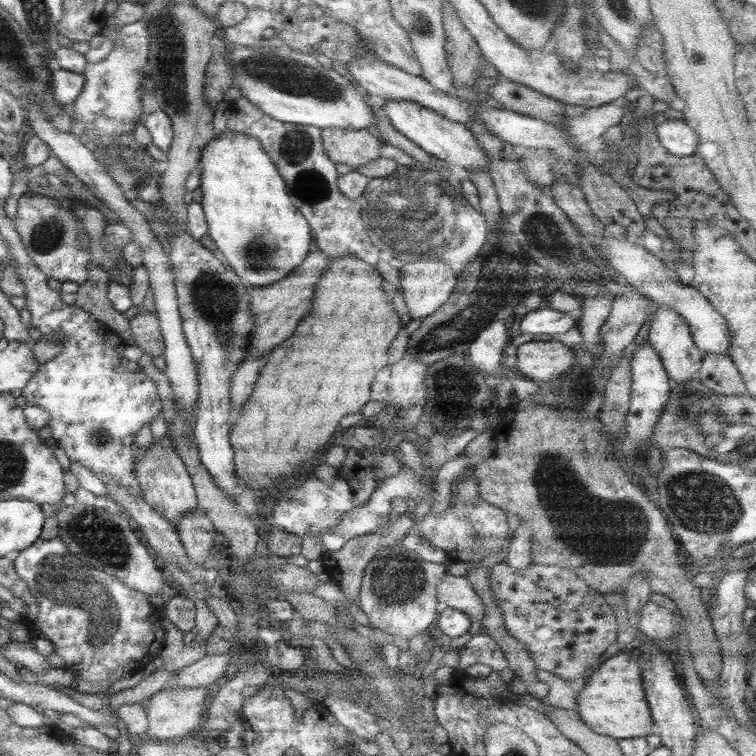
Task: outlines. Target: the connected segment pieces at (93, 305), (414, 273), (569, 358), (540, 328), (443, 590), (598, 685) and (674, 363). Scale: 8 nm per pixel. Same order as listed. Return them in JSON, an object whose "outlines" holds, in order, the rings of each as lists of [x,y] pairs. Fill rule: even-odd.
{"outlines":[[[[93,263],[88,265],[88,279],[79,285],[74,305],[88,312],[97,322],[100,322],[116,332],[125,342],[125,346],[136,346],[132,342],[132,332],[129,328],[129,320],[117,312],[110,299],[108,299],[109,274]]],[[[440,260],[410,262],[399,270],[399,291],[403,293],[412,320],[439,311],[458,282],[448,263]]],[[[532,340],[518,346],[510,363],[514,363],[526,378],[546,386],[572,368],[574,351],[558,340]]],[[[542,306],[526,314],[518,326],[520,326],[520,332],[526,332],[526,334],[548,334],[556,338],[558,334],[564,334],[566,330],[574,328],[577,322],[578,320],[570,315]]],[[[444,574],[438,584],[441,607],[452,607],[467,614],[472,621],[484,618],[484,603],[465,576]]],[[[632,647],[621,650],[600,664],[589,678],[589,684],[577,694],[577,711],[582,721],[593,732],[618,740],[652,735],[653,721],[642,674],[642,664]]],[[[658,308],[656,310],[656,314],[652,318],[650,333],[648,334],[648,343],[662,357],[664,369],[666,369],[672,383],[688,383],[699,376],[703,352],[696,348],[686,320],[683,320],[682,316],[671,310],[671,308]]]]}

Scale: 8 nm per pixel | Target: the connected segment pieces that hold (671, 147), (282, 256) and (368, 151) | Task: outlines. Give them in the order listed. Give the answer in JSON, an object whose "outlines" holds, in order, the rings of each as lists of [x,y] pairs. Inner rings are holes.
{"outlines":[[[[662,119],[656,125],[656,136],[660,144],[674,156],[685,157],[695,154],[698,136],[684,121]]],[[[224,130],[202,150],[200,156],[202,177],[202,207],[207,220],[207,233],[216,244],[216,249],[226,257],[229,267],[245,286],[268,286],[283,280],[302,264],[310,252],[312,229],[309,222],[294,207],[276,165],[262,148],[262,144],[252,136]]],[[[322,128],[320,132],[324,149],[336,164],[356,169],[381,157],[382,140],[368,130]]]]}

